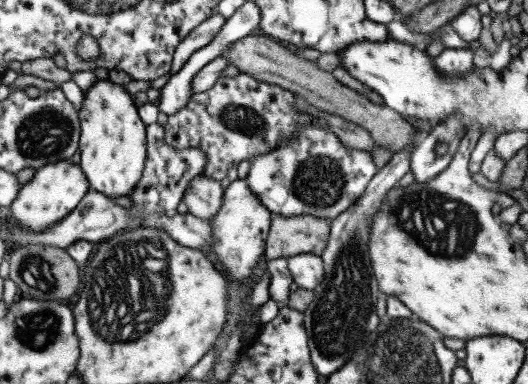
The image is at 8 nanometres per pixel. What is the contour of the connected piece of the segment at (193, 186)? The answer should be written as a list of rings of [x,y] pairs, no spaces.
[[[199,174],[184,191],[183,201],[189,214],[211,222],[220,210],[224,191],[220,181]]]

